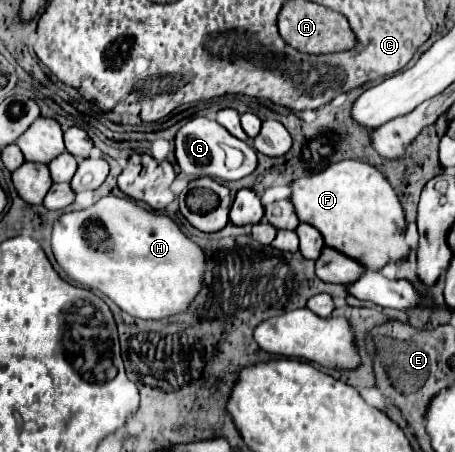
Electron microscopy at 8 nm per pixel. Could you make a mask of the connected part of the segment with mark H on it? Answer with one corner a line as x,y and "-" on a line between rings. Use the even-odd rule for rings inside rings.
104,196
86,210
64,212
58,216
52,226
52,252
58,266
74,284
99,297
101,294
107,296
124,312
136,318
158,320
176,312
184,312
202,286
204,252
180,232
172,218
150,212
130,198

